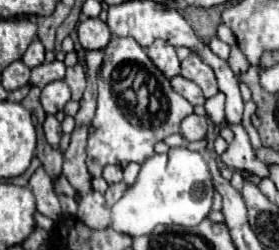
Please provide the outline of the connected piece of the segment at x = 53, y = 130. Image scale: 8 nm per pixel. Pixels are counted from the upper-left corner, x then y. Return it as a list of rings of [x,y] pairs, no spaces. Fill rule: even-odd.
[[[49,114],[47,120],[45,120],[45,124],[43,124],[43,128],[45,128],[47,142],[49,142],[55,150],[59,150],[59,140],[61,140],[61,136],[63,136],[63,130],[61,130],[61,124],[57,122],[57,118]]]

